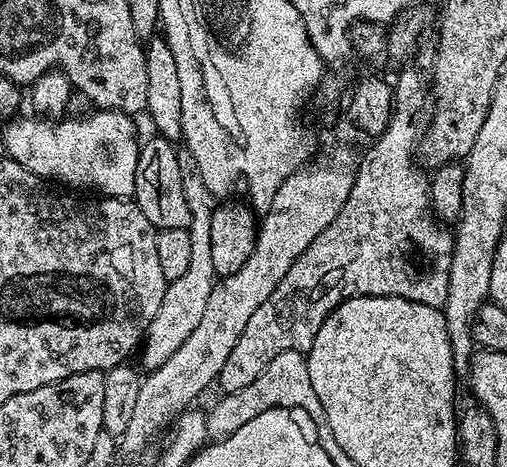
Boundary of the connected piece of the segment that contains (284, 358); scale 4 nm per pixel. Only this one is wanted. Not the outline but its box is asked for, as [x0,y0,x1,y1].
[207,350,328,438]

